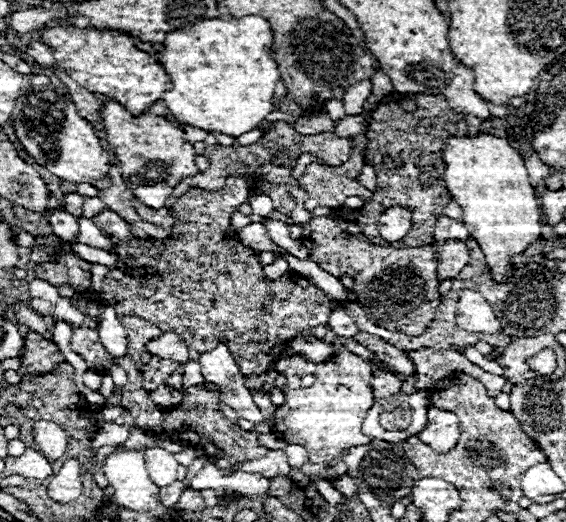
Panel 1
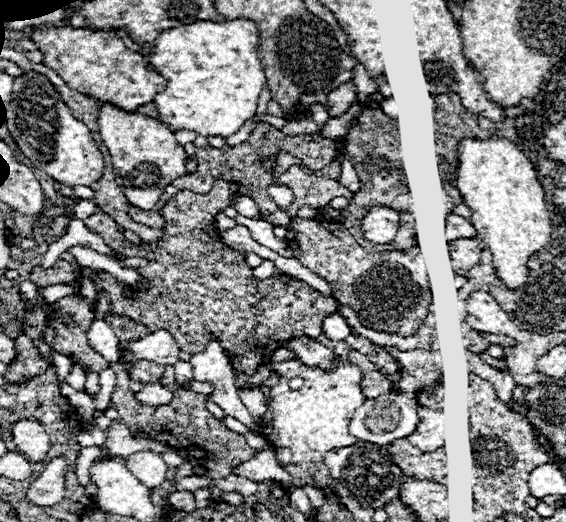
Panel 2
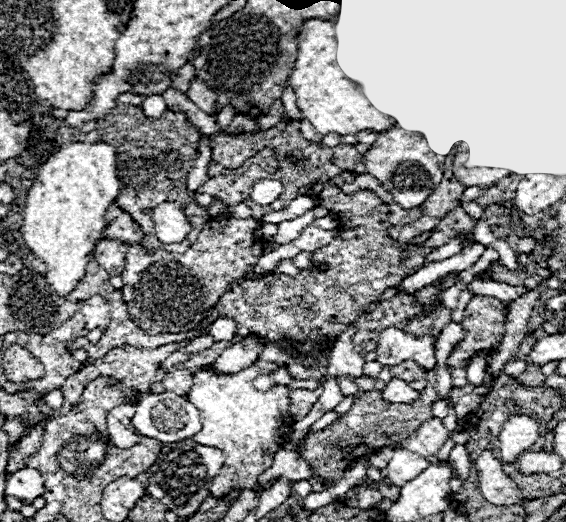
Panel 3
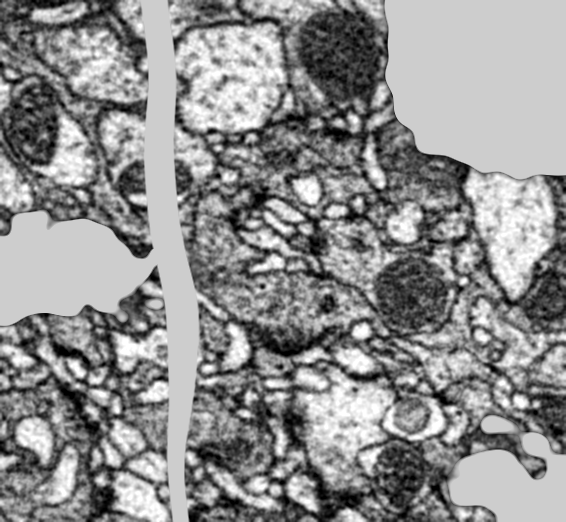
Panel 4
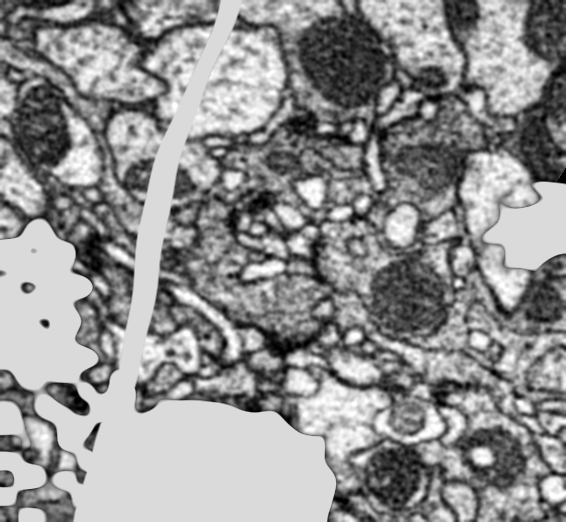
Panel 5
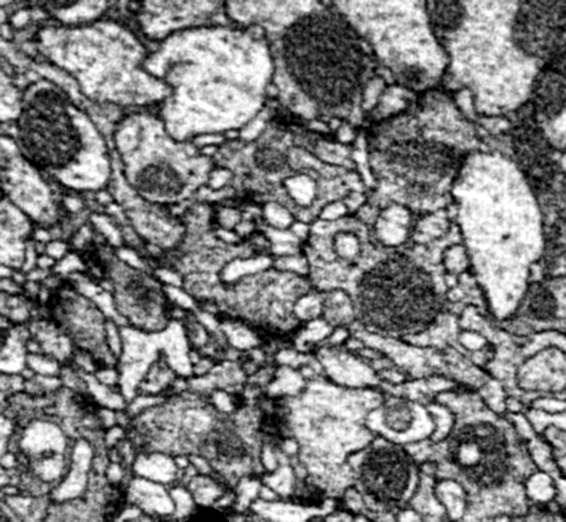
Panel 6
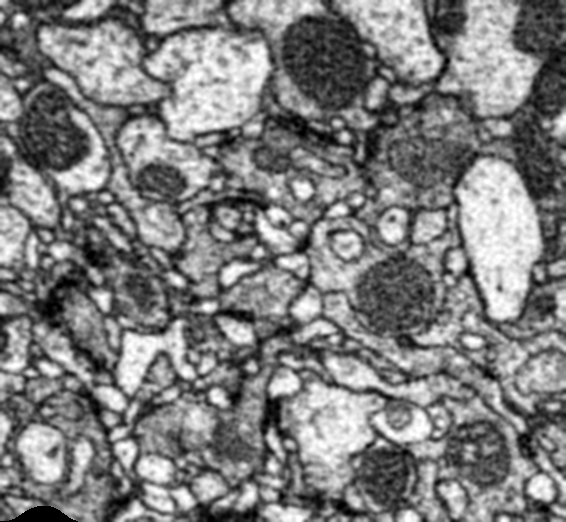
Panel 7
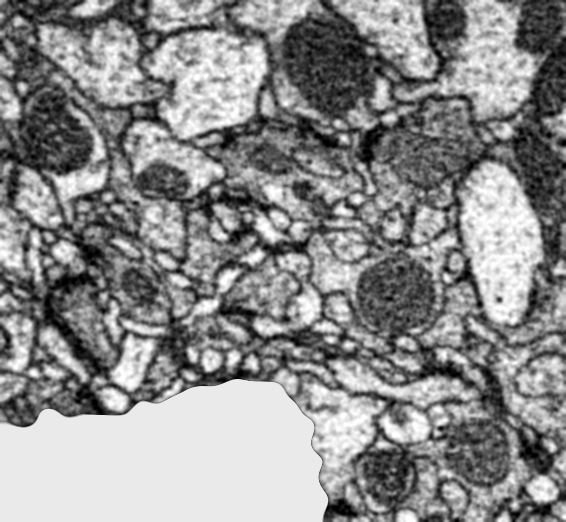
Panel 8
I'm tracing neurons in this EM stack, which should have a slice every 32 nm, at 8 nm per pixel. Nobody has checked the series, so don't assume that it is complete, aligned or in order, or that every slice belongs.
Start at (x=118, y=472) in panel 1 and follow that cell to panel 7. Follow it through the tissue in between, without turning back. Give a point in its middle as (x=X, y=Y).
(x=156, y=497)

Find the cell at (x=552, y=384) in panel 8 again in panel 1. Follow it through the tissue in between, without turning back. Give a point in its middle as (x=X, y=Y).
(x=545, y=363)

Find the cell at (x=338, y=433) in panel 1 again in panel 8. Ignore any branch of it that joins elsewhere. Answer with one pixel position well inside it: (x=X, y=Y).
(x=332, y=428)

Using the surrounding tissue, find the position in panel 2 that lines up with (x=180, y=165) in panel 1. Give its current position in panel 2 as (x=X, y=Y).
(x=169, y=166)

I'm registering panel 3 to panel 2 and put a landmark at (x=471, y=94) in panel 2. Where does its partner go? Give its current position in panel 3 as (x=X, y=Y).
(x=105, y=95)

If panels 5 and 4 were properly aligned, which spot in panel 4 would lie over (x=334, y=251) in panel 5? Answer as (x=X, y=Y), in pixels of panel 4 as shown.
(x=334, y=248)

